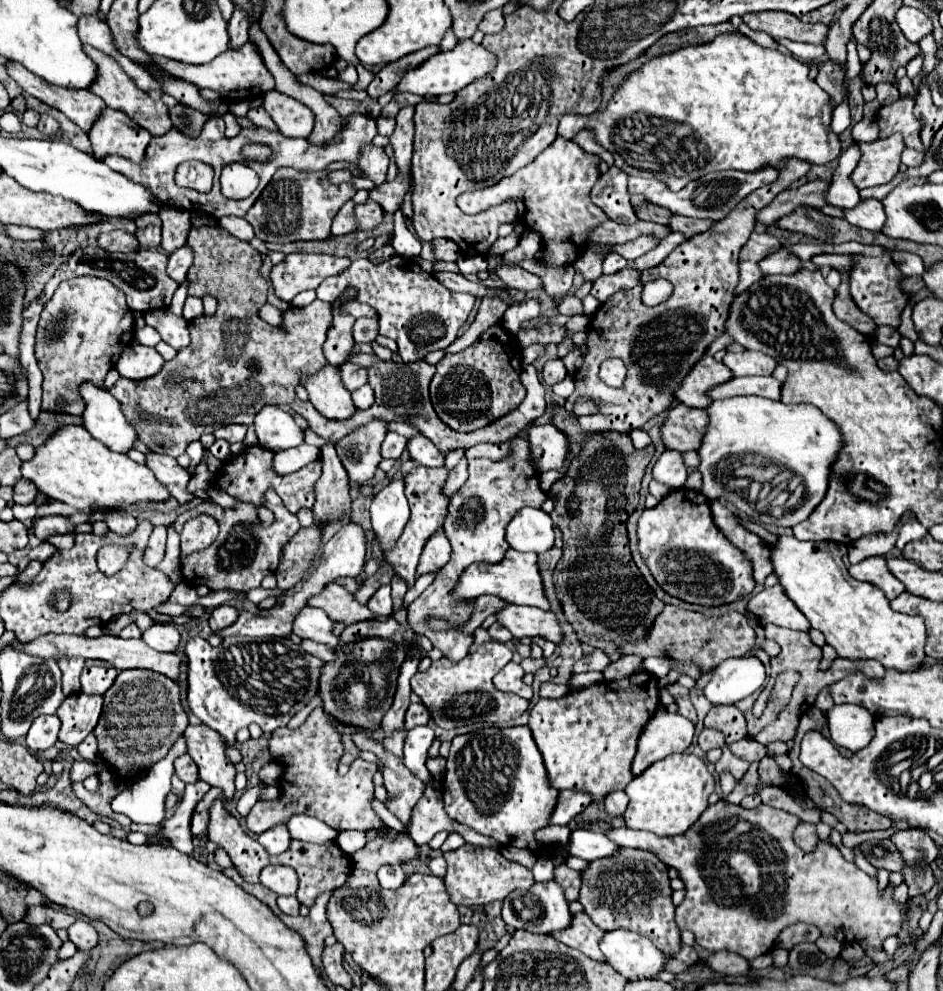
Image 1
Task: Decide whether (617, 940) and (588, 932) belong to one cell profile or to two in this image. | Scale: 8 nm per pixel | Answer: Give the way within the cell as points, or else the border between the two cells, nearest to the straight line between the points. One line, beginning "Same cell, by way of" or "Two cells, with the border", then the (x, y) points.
Two cells, with the border (605, 932), (604, 936), (600, 939), (599, 942), (599, 948), (600, 951), (604, 954), (605, 962)

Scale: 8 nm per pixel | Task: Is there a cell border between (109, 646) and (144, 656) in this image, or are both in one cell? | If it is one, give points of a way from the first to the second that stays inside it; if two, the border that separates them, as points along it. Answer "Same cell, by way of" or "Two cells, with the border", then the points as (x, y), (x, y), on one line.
Same cell, by way of (127, 646)

